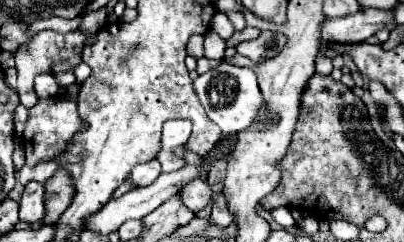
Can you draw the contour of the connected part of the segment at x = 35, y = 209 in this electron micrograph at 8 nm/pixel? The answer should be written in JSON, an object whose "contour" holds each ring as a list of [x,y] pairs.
{"contour":[[[29,183],[29,185],[39,185],[39,187],[25,187],[23,199],[19,203],[19,219],[21,221],[39,221],[45,217],[45,187],[41,183]]]}

